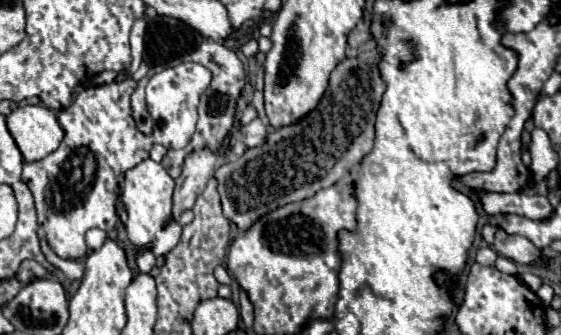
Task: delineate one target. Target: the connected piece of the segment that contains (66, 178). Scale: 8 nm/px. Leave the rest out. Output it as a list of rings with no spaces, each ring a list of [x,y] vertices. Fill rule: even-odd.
[[[127,78],[119,84],[113,82],[81,90],[67,108],[55,114],[65,132],[59,148],[39,162],[23,164],[21,180],[35,198],[37,224],[59,258],[85,258],[85,232],[89,228],[107,232],[115,228],[117,212],[113,188],[115,184],[121,184],[125,170],[149,158],[153,138],[139,132],[131,116],[129,98],[135,86],[137,82]]]

